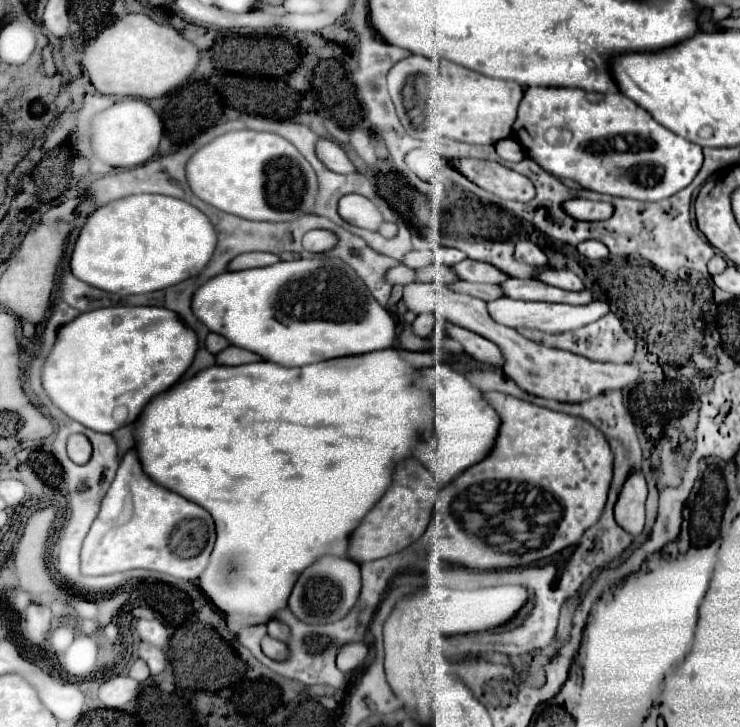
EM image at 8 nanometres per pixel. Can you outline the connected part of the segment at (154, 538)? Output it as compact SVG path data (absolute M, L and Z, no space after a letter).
M130 449L84 539L82 573L108 575L128 569L150 569L180 579L196 579L208 565L214 539L212 515L178 493L156 485L142 471L136 451Z

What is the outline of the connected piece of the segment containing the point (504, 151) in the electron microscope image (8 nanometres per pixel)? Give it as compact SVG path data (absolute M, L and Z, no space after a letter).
M502 139L496 143L496 151L506 161L518 161L518 143L514 139Z

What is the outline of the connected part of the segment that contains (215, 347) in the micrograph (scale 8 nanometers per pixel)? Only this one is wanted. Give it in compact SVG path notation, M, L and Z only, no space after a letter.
M208 333L208 335L206 335L204 345L206 345L206 349L208 349L210 353L218 353L218 351L226 349L230 343L228 343L226 339L222 339L218 333Z

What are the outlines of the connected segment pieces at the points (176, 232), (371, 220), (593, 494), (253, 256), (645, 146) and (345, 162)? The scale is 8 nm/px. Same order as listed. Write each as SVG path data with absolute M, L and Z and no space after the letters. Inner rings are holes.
M128 195L98 207L80 229L70 255L70 271L80 281L126 297L172 287L198 275L216 249L210 219L182 199Z
M344 195L338 201L338 215L346 223L358 225L364 229L376 229L378 223L382 223L382 215L378 207L362 195Z
M484 393L484 399L500 417L500 429L492 451L480 463L462 471L438 491L432 525L426 531L430 555L446 563L460 563L478 571L508 569L550 557L574 543L598 521L610 487L612 453L606 437L588 421L556 411L542 411L532 403L506 393Z
M242 253L242 255L234 257L226 269L240 271L240 269L252 269L252 267L266 267L266 265L272 265L278 261L280 261L278 255L272 255L272 253Z
M528 87L518 107L518 119L514 123L512 137L546 173L560 179L570 179L580 187L596 193L638 201L660 201L682 191L686 185L690 185L690 181L702 167L702 147L678 137L670 129L656 123L646 109L642 109L622 93L602 95L592 91L586 93L584 89L572 87ZM550 129L568 131L570 135L560 135L552 143L546 135Z
M320 139L320 143L318 143L318 157L334 173L342 173L342 175L356 173L356 167L350 163L346 153L330 139Z

